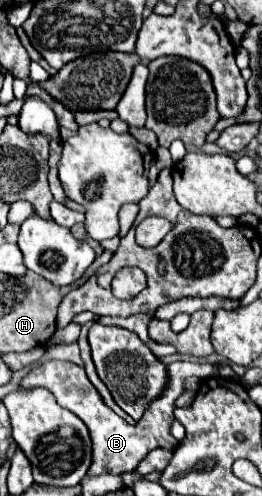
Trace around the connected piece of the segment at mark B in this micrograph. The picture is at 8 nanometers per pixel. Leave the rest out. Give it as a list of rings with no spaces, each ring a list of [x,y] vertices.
[[[49,360],[43,362],[41,366],[33,368],[21,382],[21,388],[33,388],[33,386],[45,386],[49,388],[57,402],[71,410],[75,416],[79,416],[85,426],[91,432],[93,440],[93,464],[89,468],[91,476],[101,476],[101,474],[123,474],[127,470],[135,470],[137,464],[153,450],[153,448],[167,448],[175,450],[177,440],[171,436],[171,424],[175,420],[173,408],[175,400],[183,394],[185,390],[185,380],[195,374],[203,374],[203,378],[213,376],[215,368],[211,364],[199,364],[199,362],[173,362],[167,366],[167,386],[163,388],[161,398],[155,398],[153,402],[147,404],[147,410],[143,412],[143,418],[135,424],[125,422],[121,416],[117,416],[99,396],[91,380],[87,378],[83,366],[77,366],[73,362],[59,362],[59,360]]]

